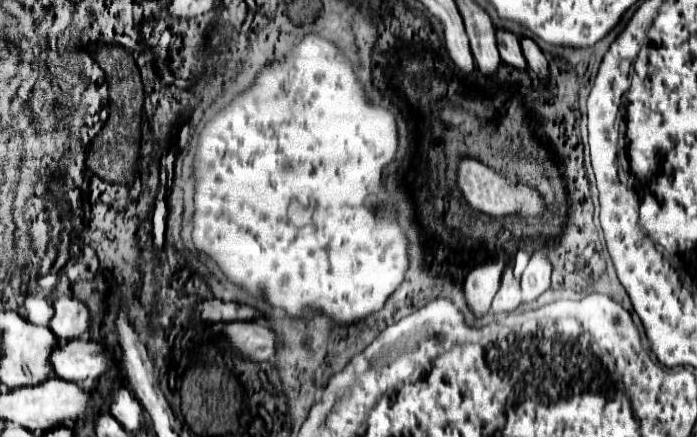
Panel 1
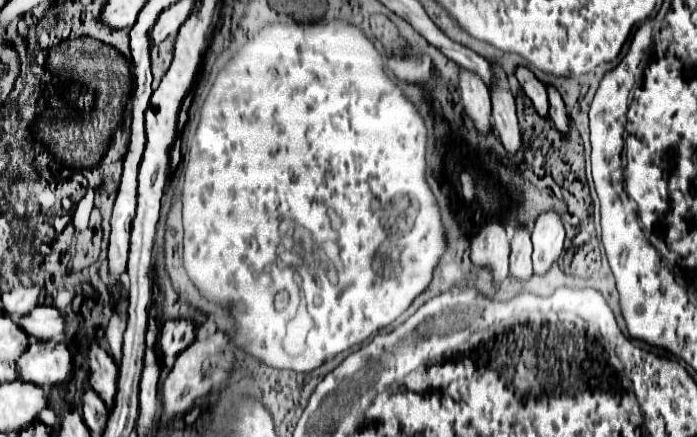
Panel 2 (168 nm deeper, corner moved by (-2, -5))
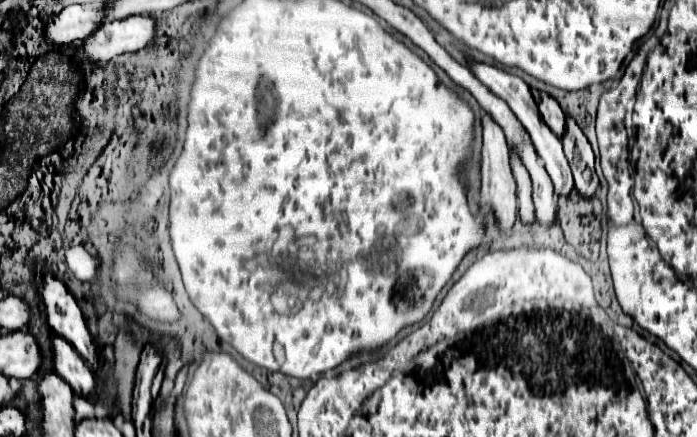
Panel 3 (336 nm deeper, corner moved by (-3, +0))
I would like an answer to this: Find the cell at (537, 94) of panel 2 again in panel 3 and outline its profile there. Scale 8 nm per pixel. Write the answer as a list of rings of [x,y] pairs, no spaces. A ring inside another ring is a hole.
[[[535,88],[531,90],[531,94],[533,94],[533,98],[535,98],[537,106],[539,106],[539,112],[541,112],[545,124],[547,124],[557,136],[563,136],[563,132],[565,132],[565,112],[561,110],[559,102],[557,102],[555,98],[551,98],[549,94],[539,92],[539,90],[535,90]]]

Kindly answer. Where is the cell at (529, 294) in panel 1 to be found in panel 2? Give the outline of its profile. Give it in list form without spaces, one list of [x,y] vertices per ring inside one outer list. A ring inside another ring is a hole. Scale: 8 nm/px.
[[[544,211],[534,225],[532,231],[534,243],[534,273],[542,275],[550,269],[554,261],[558,261],[564,249],[564,225],[556,211]]]

